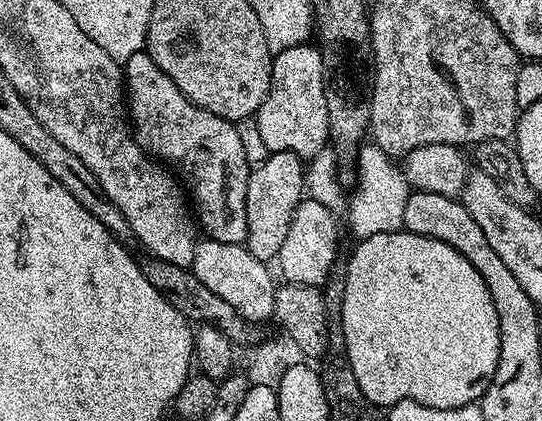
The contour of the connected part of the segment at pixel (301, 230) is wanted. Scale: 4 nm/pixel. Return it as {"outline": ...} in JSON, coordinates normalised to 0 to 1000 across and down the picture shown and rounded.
{"outline":[[[563,470],[544,499],[544,518],[537,518],[537,539],[530,546],[530,565],[515,591],[507,627],[518,634],[520,667],[537,675],[557,675],[576,684],[598,677],[607,663],[607,644],[624,625],[622,608],[622,523],[616,496],[596,489],[596,480]]]}

